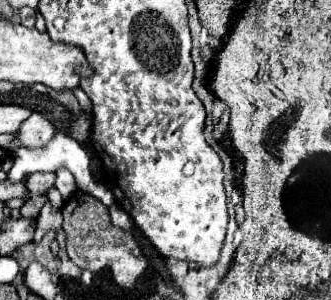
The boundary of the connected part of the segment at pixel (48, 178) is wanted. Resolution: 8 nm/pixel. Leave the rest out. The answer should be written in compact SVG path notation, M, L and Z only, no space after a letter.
M33 172L27 176L25 184L27 184L29 198L20 209L22 217L36 219L39 216L41 208L49 200L47 192L51 190L53 182L55 182L55 174L51 172Z

